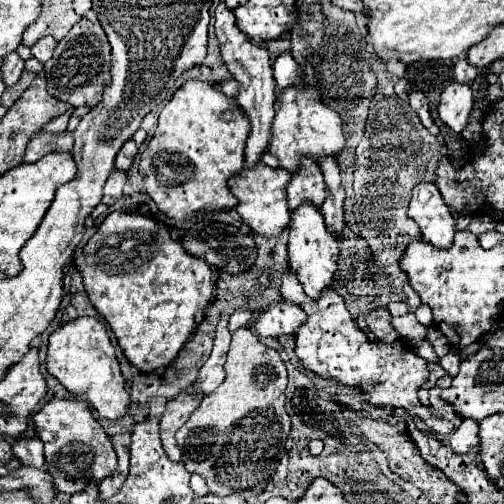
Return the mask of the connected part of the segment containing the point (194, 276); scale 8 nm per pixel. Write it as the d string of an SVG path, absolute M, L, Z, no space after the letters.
M112 211L84 245L82 279L92 305L108 321L128 361L142 373L152 373L176 359L178 351L200 323L208 303L214 299L212 269L206 261L192 257L180 241L162 233L156 221L124 211Z

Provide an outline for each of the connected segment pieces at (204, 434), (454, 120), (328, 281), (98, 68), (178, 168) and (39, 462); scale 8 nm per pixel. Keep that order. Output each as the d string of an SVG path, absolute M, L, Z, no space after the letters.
M240 327L232 335L232 345L224 369L226 369L224 383L202 399L200 407L190 415L186 425L178 429L176 441L182 451L182 463L190 473L198 473L206 479L210 493L220 497L236 493L248 499L264 493L274 475L274 469L286 455L284 441L290 433L290 417L284 407L286 365L280 359L278 351L268 349L248 327Z
M452 83L440 95L438 115L454 131L454 135L462 137L462 131L468 125L468 115L472 111L472 105L474 105L474 97L470 87Z
M304 203L292 213L290 243L288 243L290 267L298 275L298 281L302 283L302 287L310 299L318 299L320 291L334 283L334 275L338 269L338 253L340 253L338 245L340 245L338 239L326 231L324 217L312 203Z
M80 19L72 31L58 43L54 57L44 65L48 91L56 99L70 103L72 107L94 107L102 101L102 91L110 83L110 43L100 21Z
M186 81L162 109L158 117L158 127L148 147L140 155L140 175L144 179L146 193L158 205L158 209L172 219L190 219L196 213L228 211L238 205L238 199L228 187L232 175L240 175L244 169L244 147L250 133L250 123L246 113L234 103L232 97L222 95L214 85L204 81Z
M20 437L12 445L14 455L22 461L22 465L30 467L44 467L44 451L42 451L42 441L38 437Z

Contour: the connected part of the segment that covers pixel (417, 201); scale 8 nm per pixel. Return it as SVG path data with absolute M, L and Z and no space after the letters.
M420 183L414 187L408 215L418 223L424 241L430 241L438 249L452 247L456 233L454 217L434 183Z

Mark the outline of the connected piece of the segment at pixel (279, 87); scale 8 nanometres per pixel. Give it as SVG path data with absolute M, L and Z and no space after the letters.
M284 53L274 61L274 79L276 91L284 91L284 87L302 87L302 73L292 55Z

